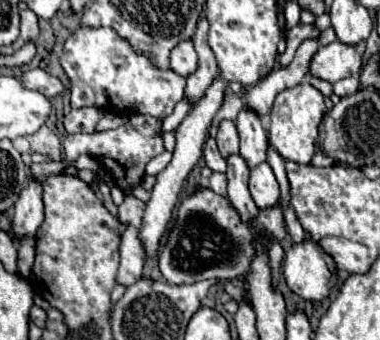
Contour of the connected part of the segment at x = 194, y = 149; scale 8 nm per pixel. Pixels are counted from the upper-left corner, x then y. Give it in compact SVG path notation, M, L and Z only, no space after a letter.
M218 75L214 79L214 83L206 89L204 97L198 99L198 103L190 109L190 113L184 117L184 121L178 125L178 129L174 131L176 135L176 149L174 149L174 157L172 161L168 163L168 167L164 171L158 173L158 181L150 193L150 201L146 203L146 209L144 209L144 217L142 217L142 225L140 225L140 231L138 231L138 239L144 247L144 253L146 257L154 257L158 253L158 247L160 247L160 241L162 241L162 235L172 219L172 209L178 201L178 195L180 195L180 189L182 189L182 183L184 179L188 177L188 173L194 169L194 165L198 163L198 159L202 157L202 147L204 147L204 141L208 137L208 127L216 115L216 111L222 107L224 103L224 95L226 95L226 79L222 75Z

